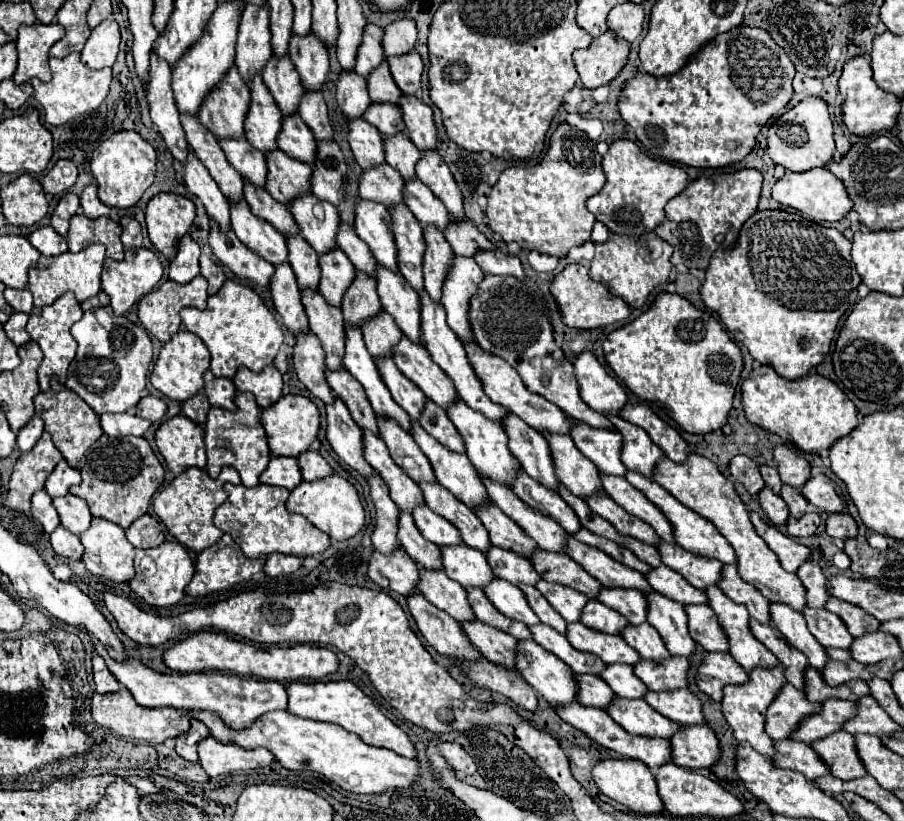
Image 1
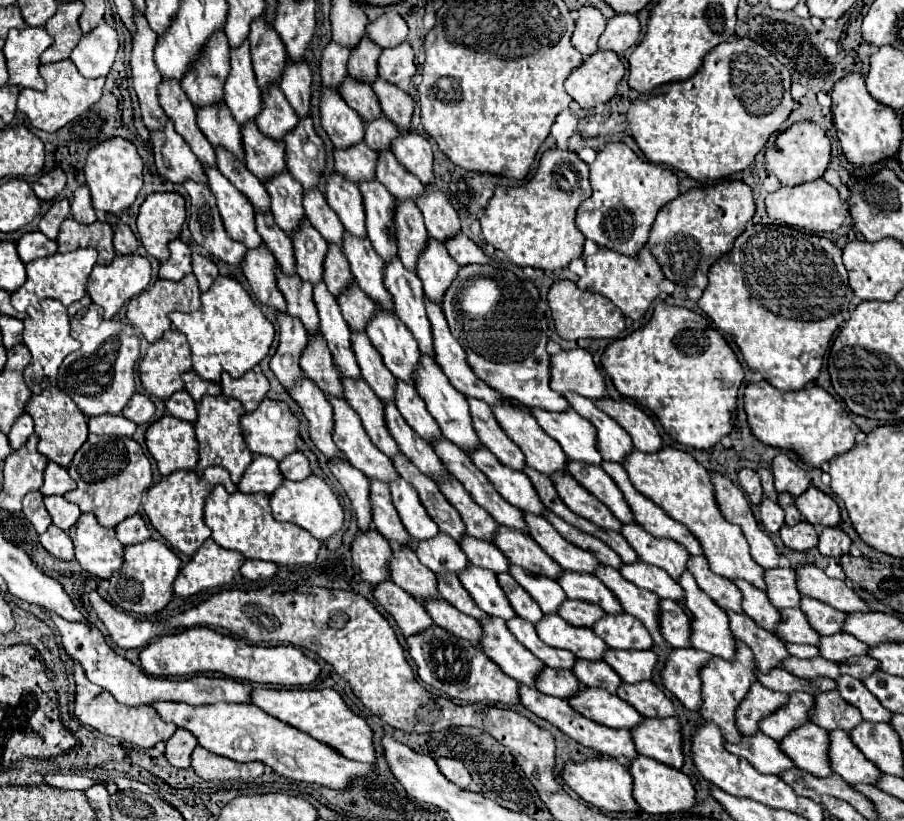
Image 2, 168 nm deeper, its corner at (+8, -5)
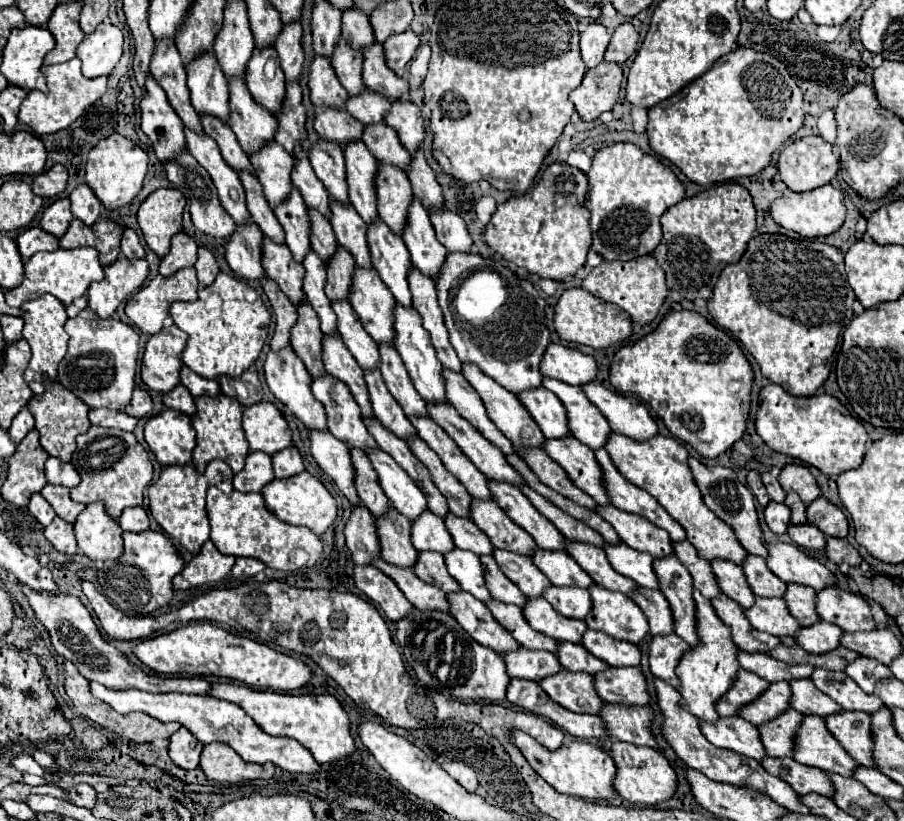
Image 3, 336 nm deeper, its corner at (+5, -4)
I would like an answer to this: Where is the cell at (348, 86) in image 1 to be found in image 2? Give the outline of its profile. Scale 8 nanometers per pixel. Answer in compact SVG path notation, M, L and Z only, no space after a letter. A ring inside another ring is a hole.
M333 40L323 48L321 54L323 86L331 86L335 90L339 88L341 80L347 76L347 58L349 58L349 50L345 46L339 46Z

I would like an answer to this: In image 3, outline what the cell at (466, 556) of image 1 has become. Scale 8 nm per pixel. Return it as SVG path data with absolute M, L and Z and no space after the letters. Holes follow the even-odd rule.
M426 511L422 517L418 517L416 523L412 523L412 545L416 551L436 551L436 553L450 553L456 545L452 541L452 535L448 533L444 519L434 517L430 511Z

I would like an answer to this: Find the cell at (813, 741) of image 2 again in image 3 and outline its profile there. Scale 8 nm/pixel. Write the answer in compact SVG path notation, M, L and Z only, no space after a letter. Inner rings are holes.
M788 709L782 717L770 721L770 725L760 725L762 743L766 745L768 757L792 757L796 751L796 729L800 729L804 715Z

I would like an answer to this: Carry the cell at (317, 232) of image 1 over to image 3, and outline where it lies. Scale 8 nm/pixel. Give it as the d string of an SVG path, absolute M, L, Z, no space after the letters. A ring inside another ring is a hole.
M278 143L270 145L266 153L258 153L258 157L250 157L252 167L256 171L258 181L264 187L264 195L274 209L282 201L288 199L292 193L292 169L294 169L294 157L286 153Z

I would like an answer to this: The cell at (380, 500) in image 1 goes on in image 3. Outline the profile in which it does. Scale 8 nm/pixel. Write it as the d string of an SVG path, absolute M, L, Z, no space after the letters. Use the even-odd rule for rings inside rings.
M310 431L310 451L316 459L318 467L332 477L332 481L340 487L340 491L348 497L352 505L360 503L356 483L354 483L354 465L350 459L350 449L342 445L336 437L330 437L330 433L318 433Z

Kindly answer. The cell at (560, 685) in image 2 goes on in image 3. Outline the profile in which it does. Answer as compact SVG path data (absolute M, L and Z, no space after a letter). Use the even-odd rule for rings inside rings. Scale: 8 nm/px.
M518 649L504 657L508 675L518 679L530 679L540 683L542 679L562 671L562 665L552 653L534 653L530 649Z

